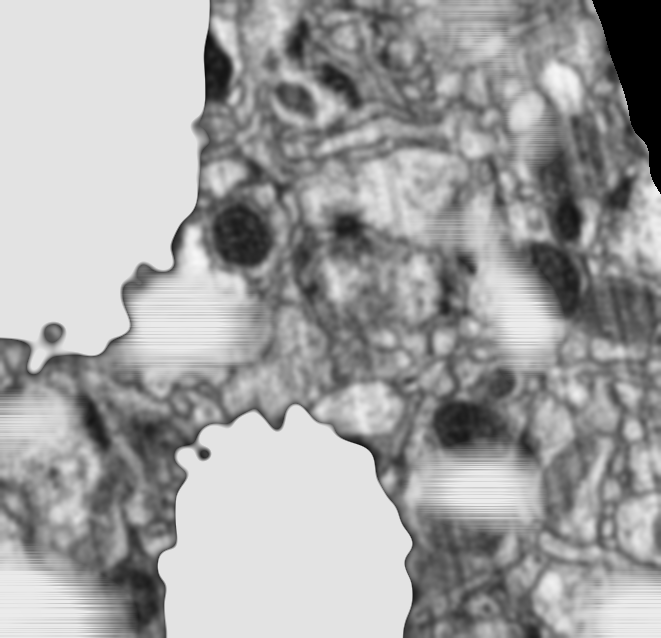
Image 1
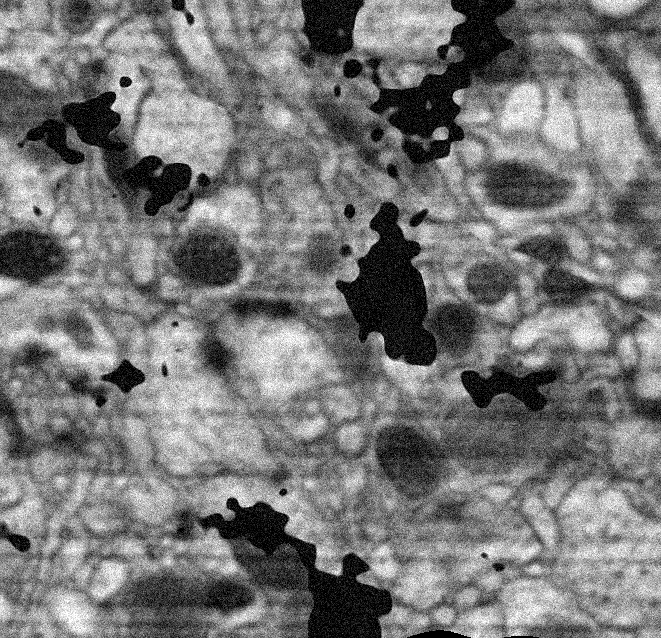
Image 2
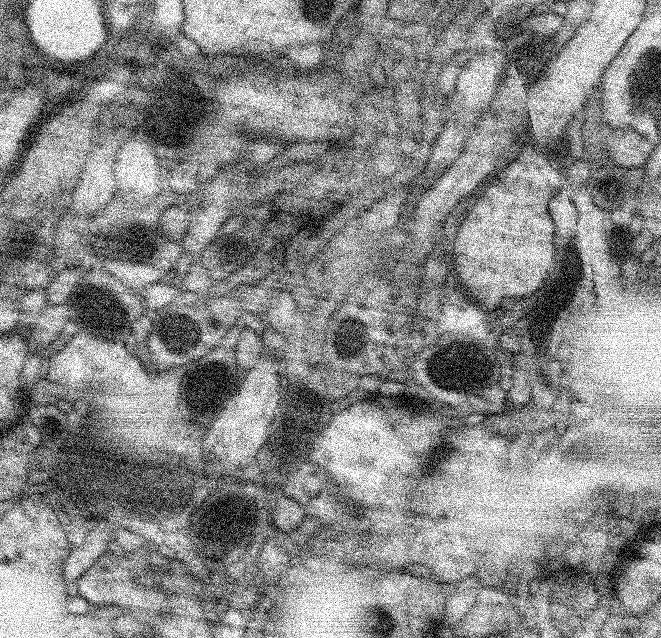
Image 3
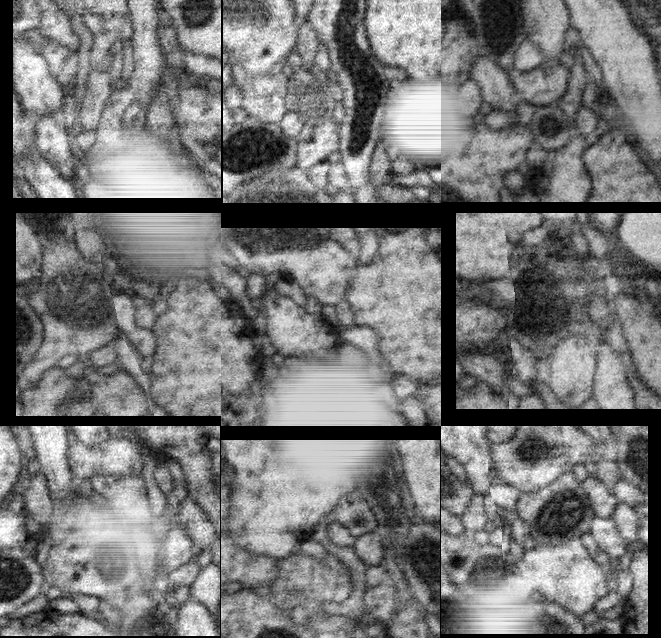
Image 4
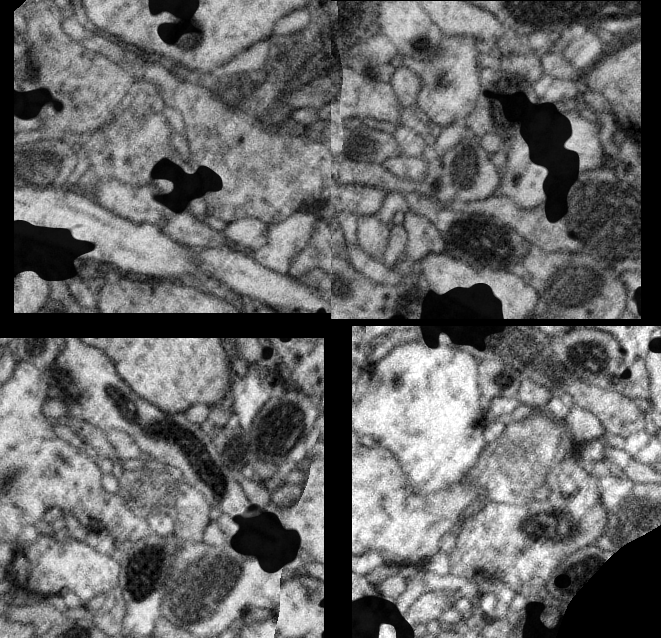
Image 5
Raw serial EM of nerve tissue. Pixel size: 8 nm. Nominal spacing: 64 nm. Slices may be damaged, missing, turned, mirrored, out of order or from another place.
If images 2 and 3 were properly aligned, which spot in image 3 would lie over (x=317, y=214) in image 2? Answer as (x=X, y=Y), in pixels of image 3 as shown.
(x=361, y=299)

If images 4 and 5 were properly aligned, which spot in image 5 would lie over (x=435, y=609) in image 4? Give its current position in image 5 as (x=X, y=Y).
(x=623, y=387)

